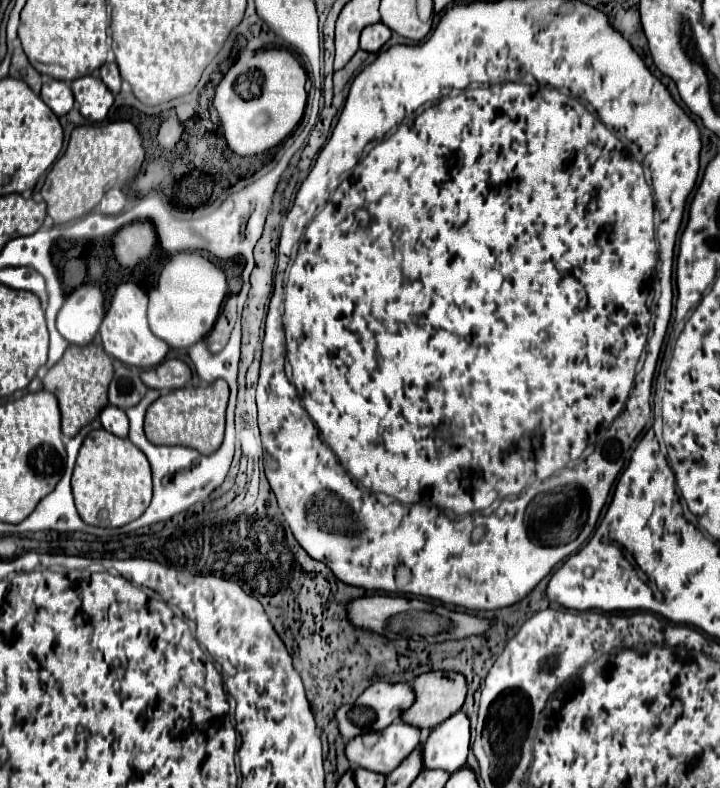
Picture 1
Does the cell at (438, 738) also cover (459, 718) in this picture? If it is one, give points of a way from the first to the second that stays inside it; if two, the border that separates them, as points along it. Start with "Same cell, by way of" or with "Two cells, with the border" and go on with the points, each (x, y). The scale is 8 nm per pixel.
Same cell, by way of (448, 728)

